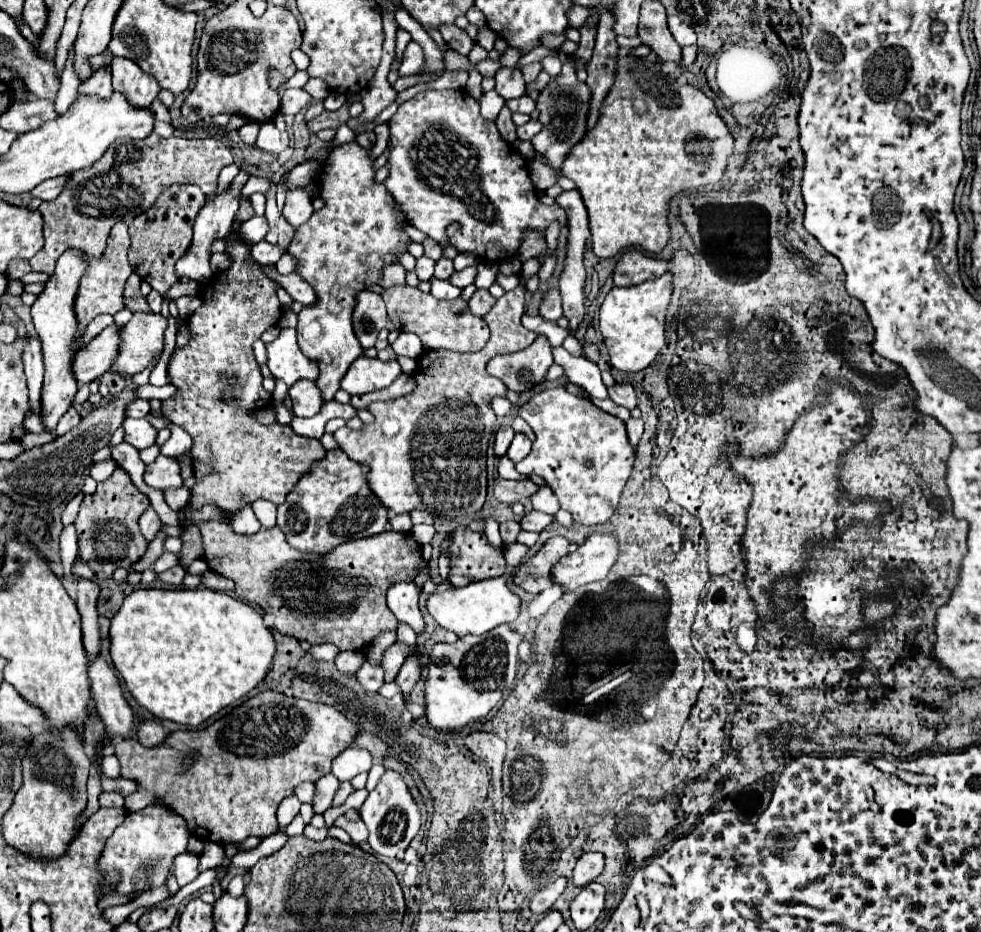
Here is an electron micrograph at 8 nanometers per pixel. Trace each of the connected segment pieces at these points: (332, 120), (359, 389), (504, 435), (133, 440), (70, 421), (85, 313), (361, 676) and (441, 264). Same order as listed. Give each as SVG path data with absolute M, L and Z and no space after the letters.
M344 105L338 111L324 111L324 113L320 113L318 117L310 119L306 125L308 125L308 129L312 133L316 133L320 129L338 129L342 123L348 121L348 117L350 117L348 115L348 105Z
M366 355L358 357L348 373L342 379L342 389L350 395L362 395L378 389L386 389L398 375L402 375L402 369L398 361L380 361L378 357L370 359Z
M500 427L500 429L496 431L494 451L496 451L498 457L500 457L500 455L506 455L506 451L508 451L508 447L510 447L510 443L512 443L512 437L514 437L512 427Z
M146 417L144 419L124 419L122 429L124 429L124 441L136 447L138 451L154 445L154 439L158 435L158 431L148 423Z
M70 407L68 413L60 419L60 423L58 423L58 427L56 427L56 435L64 435L64 433L68 433L72 427L78 425L78 421L80 421L78 411L76 411L74 407Z
M116 223L112 227L112 231L110 231L106 251L104 251L102 259L90 257L90 255L84 257L86 263L88 263L88 269L80 279L76 301L74 301L74 313L76 313L76 319L78 319L78 333L80 333L80 335L74 337L74 343L72 343L74 353L84 347L84 335L82 333L86 331L86 325L96 315L100 315L100 313L118 313L120 309L124 309L124 285L126 285L128 277L132 275L132 267L130 267L130 263L126 259L128 247L130 247L128 225L126 223Z
M364 659L364 663L360 665L360 671L356 671L356 679L366 691L378 691L384 685L382 665Z
M440 257L440 261L436 263L436 271L434 271L434 277L438 279L450 279L450 275L454 273L454 267L452 267L452 259L446 259L446 257Z

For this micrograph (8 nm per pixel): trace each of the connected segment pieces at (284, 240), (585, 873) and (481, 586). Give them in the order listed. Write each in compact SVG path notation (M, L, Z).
M280 217L277 227L279 229L277 245L281 249L284 249L287 251L287 248L294 236L294 227L290 227L290 223L288 223L288 221L284 219L284 217Z
M584 853L572 873L572 883L576 887L586 887L592 883L604 869L604 855L602 853Z
M502 575L502 577L494 577L494 579L474 581L460 589L452 587L452 589L436 591L428 597L426 609L440 627L454 631L458 637L464 637L470 633L482 635L502 623L512 623L520 613L520 599L508 589L506 575Z

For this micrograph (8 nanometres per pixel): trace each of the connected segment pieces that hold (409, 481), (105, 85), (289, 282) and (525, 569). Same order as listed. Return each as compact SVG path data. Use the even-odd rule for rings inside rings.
M518 285L514 291L508 291L504 293L504 297L500 297L494 307L490 309L490 313L484 317L492 335L490 335L490 341L486 343L484 349L476 351L476 353L458 353L458 351L446 351L446 349L436 349L436 351L426 351L420 359L418 359L418 369L414 371L414 377L418 381L414 393L406 395L406 397L398 397L398 399L392 399L392 401L377 401L371 403L367 410L374 416L374 423L366 423L362 429L350 429L350 427L342 427L334 433L336 441L340 443L340 449L352 459L352 461L358 461L362 465L368 465L370 467L370 473L368 473L368 487L372 489L372 493L380 499L380 503L384 503L384 507L388 507L390 513L410 513L414 509L420 509L420 511L428 511L428 513L436 513L436 515L442 515L442 517L448 517L448 519L464 519L464 517L470 517L474 513L478 513L484 505L484 499L486 499L486 447L488 447L488 439L490 439L490 433L492 433L492 427L494 427L494 421L496 421L496 415L490 407L490 399L492 397L504 397L506 395L506 385L488 375L486 371L486 363L496 357L496 355L502 355L502 353L514 353L514 351L520 351L520 349L526 349L528 345L532 345L536 339L538 339L538 333L532 333L528 331L522 323L520 323L520 317L524 315L524 293L526 293L526 287L524 285ZM416 439L416 473L414 473L414 459L412 459L412 441Z
M100 69L96 75L92 75L88 81L80 85L82 95L98 95L100 99L108 99L112 95L112 83L110 83L110 71Z
M264 267L264 271L268 273L270 279L274 279L276 283L280 283L290 295L294 301L300 301L304 307L308 305L314 305L316 303L316 291L296 273L290 273L290 275L280 275L274 267Z
M550 537L532 559L518 567L514 583L532 595L552 587L550 571L564 555L568 555L568 545L570 543L564 537Z

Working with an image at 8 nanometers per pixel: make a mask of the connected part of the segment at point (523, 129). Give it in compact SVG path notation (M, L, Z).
M528 121L526 125L520 125L516 133L518 133L520 141L530 141L536 133L540 133L540 129L542 129L542 125L538 121Z

